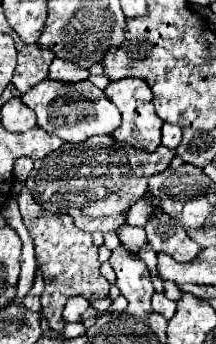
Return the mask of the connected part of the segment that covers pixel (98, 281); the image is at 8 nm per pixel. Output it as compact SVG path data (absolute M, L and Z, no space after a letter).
M23 186L21 194L17 198L23 223L27 226L33 242L35 242L35 256L37 256L37 266L41 268L43 280L45 280L45 290L41 296L41 304L45 310L63 310L67 298L71 296L83 296L89 302L107 298L109 296L109 282L101 276L99 266L101 262L97 260L97 246L93 244L93 238L89 232L77 230L73 224L71 216L67 214L52 214L43 210L29 194L29 190Z

